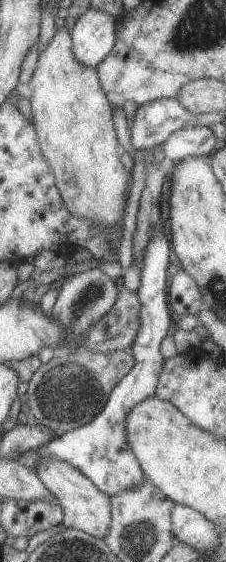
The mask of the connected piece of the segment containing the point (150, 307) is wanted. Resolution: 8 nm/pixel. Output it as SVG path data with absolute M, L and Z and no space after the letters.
M162 232L155 234L146 251L142 286L138 291L142 301L142 324L136 343L131 349L136 357L135 367L113 389L104 411L91 423L65 431L48 444L22 453L17 460L23 462L29 469L37 472L40 464L48 460L69 462L90 477L95 485L110 497L127 488L138 486L145 479L146 475L140 459L136 456L128 438L128 415L134 406L156 395L167 361L165 355L161 353L161 343L174 330L173 319L171 319L172 307L169 307L170 286L169 277L167 277L169 257L171 257L169 239Z

